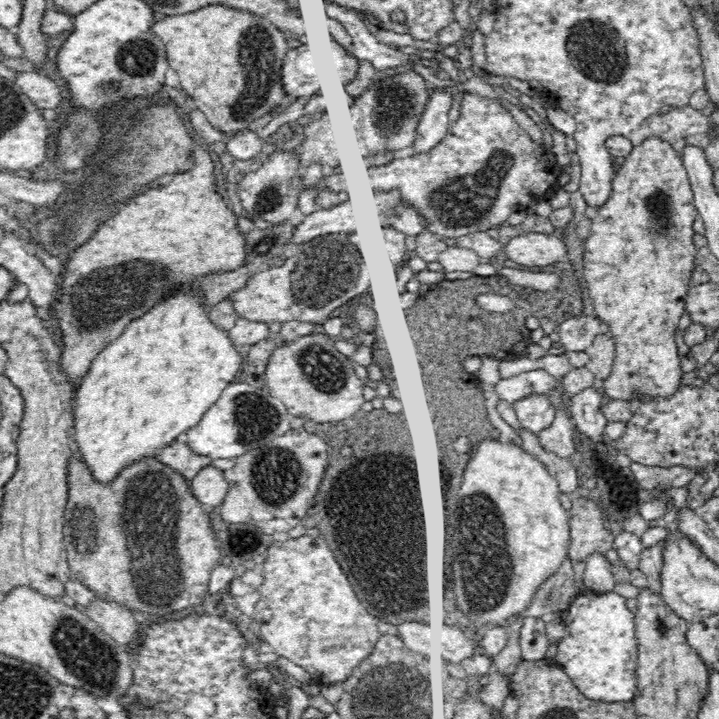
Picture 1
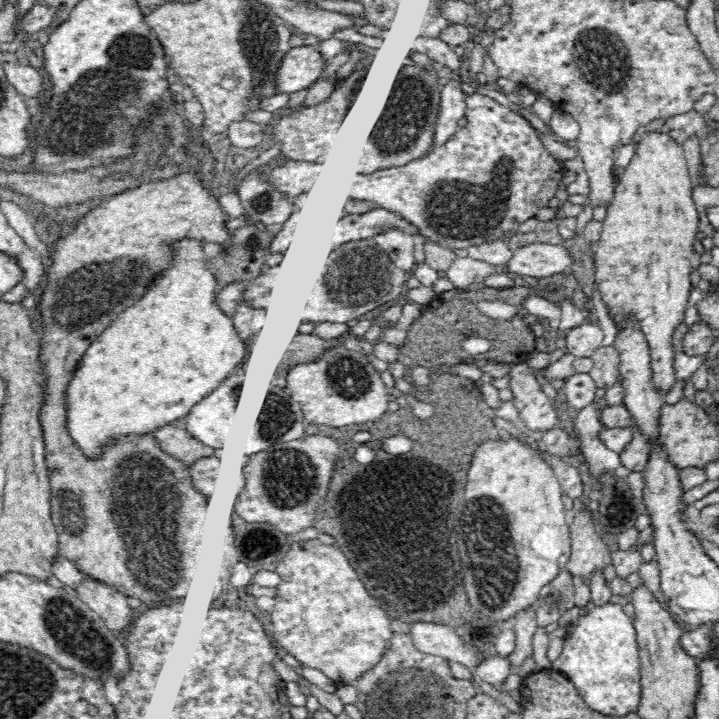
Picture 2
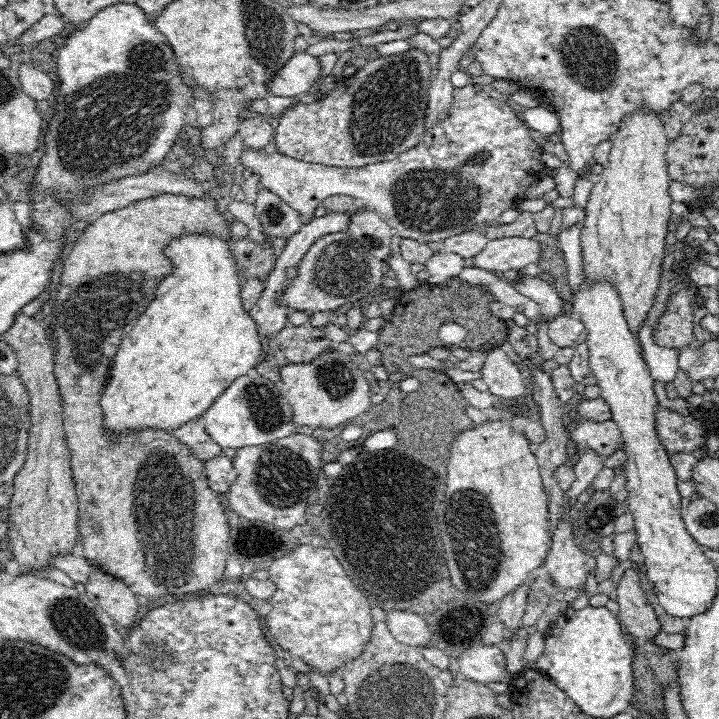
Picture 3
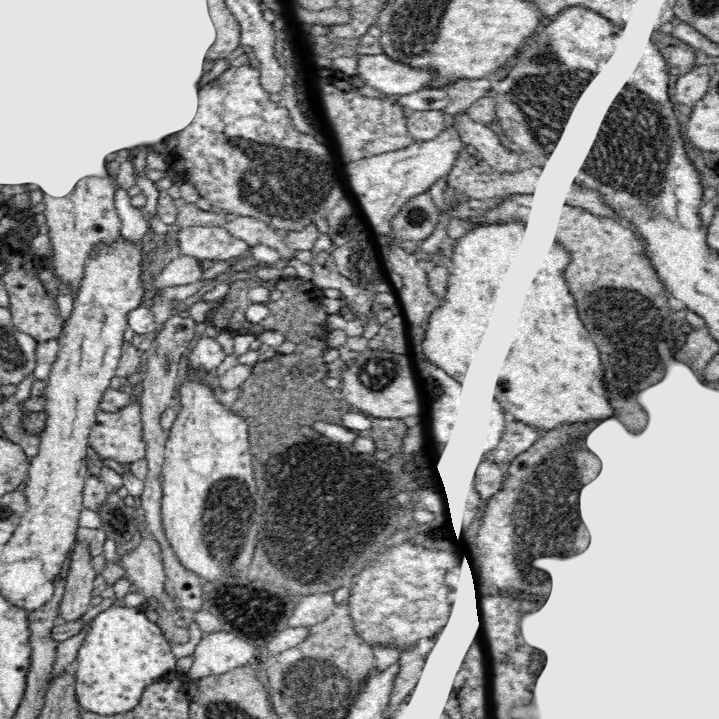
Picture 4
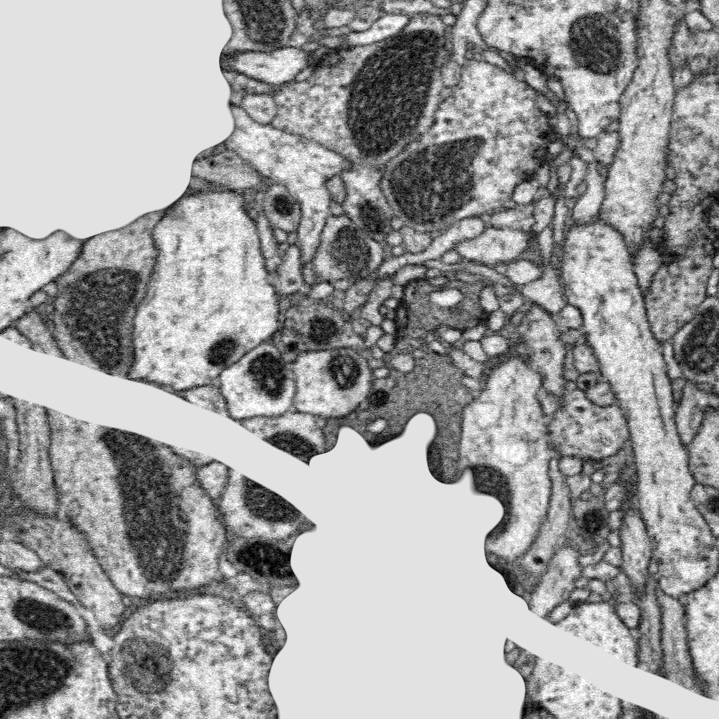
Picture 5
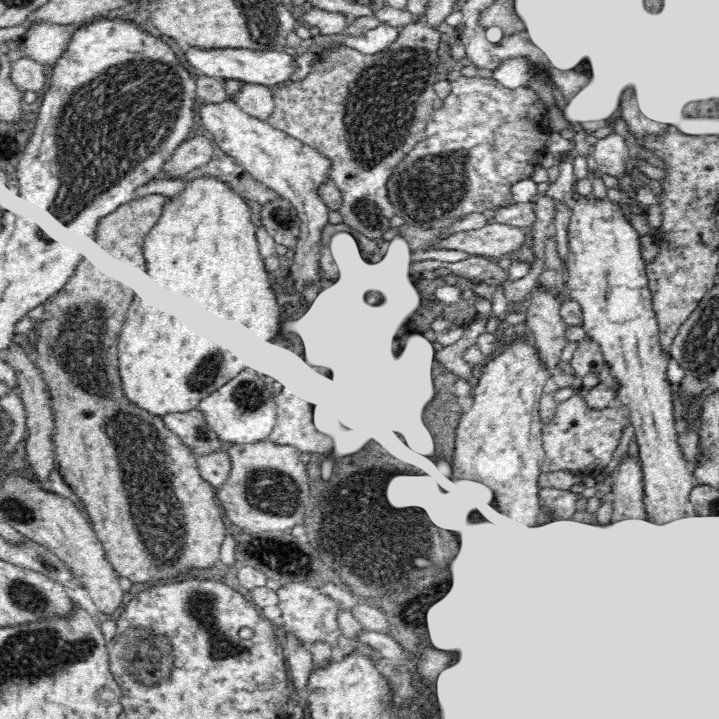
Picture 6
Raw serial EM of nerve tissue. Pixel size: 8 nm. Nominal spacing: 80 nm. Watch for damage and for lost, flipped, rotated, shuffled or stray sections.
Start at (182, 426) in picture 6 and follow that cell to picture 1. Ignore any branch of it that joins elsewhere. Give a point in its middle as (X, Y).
(177, 455)

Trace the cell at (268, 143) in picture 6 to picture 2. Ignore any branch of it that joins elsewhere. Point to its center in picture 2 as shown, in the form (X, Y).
(496, 173)

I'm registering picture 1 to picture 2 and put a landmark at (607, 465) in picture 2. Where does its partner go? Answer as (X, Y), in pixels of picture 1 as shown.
(606, 458)

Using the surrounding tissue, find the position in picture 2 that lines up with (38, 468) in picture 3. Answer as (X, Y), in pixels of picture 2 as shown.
(8, 457)

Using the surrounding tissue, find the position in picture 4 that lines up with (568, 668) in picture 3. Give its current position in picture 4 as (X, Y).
(139, 661)

